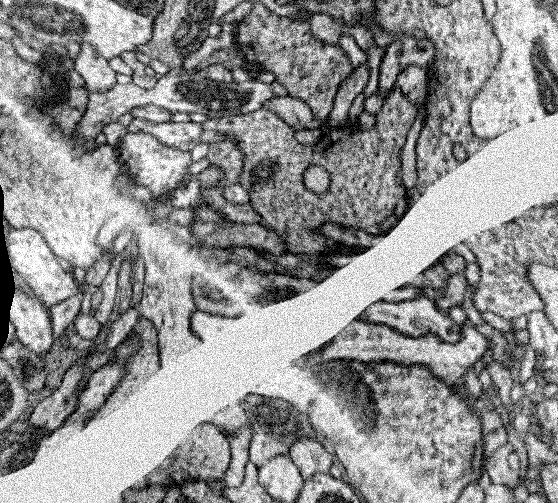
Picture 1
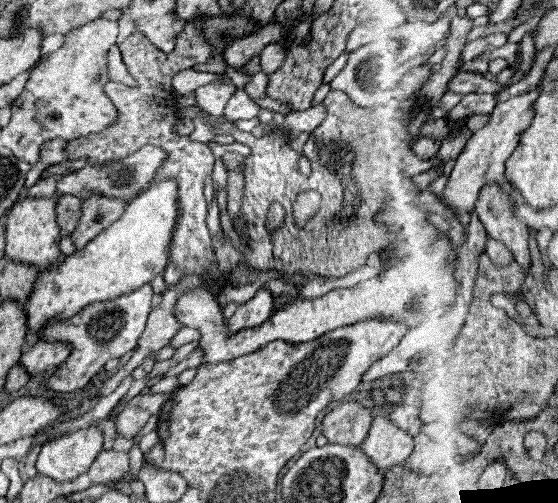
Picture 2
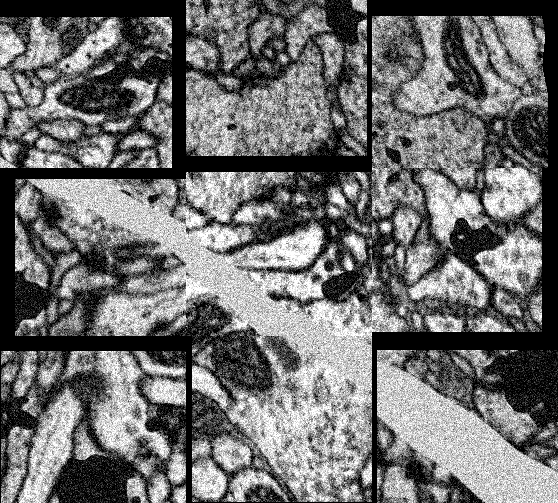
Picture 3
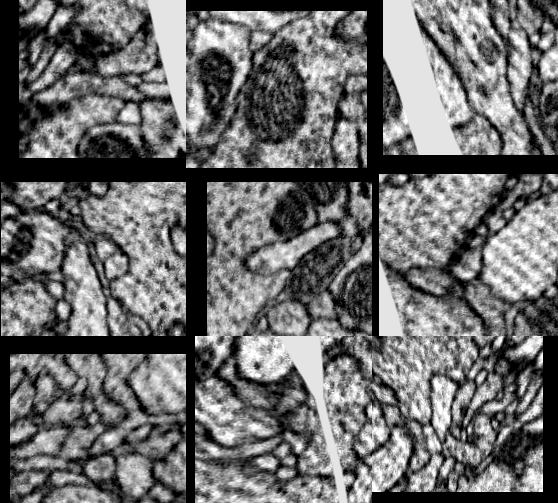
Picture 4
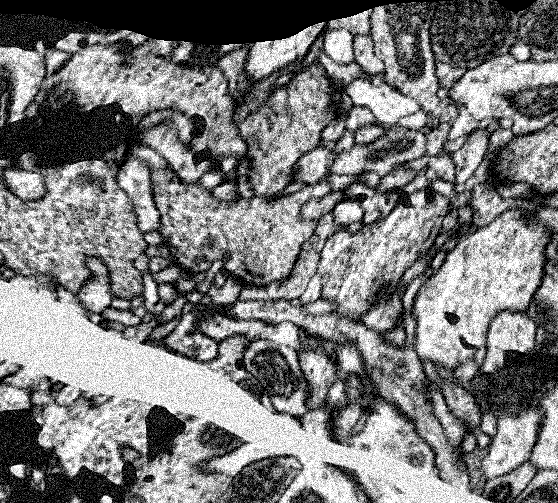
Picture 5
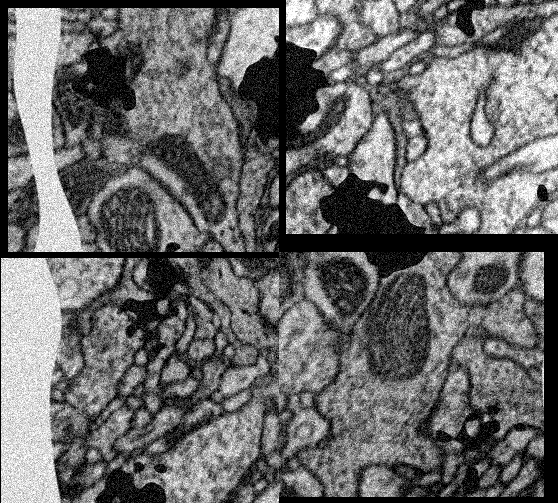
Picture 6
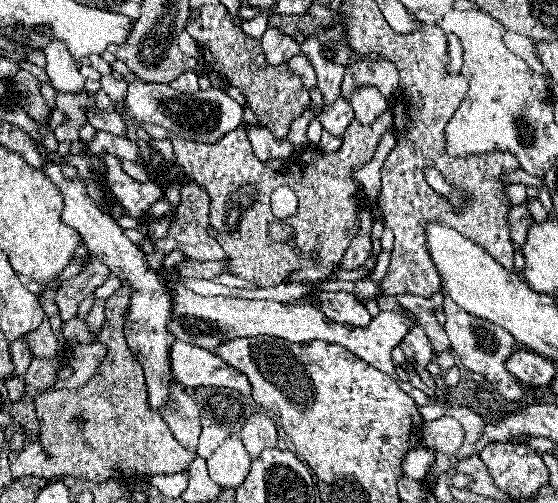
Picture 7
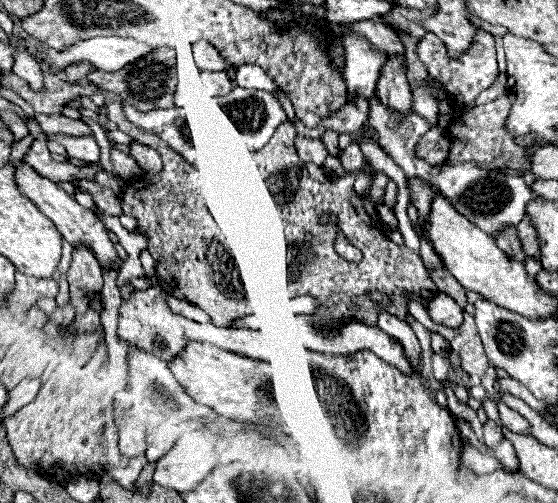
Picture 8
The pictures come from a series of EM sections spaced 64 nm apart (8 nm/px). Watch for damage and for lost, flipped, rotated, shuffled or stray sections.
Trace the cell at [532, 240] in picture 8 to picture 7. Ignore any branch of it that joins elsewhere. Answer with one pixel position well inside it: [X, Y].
[519, 219]

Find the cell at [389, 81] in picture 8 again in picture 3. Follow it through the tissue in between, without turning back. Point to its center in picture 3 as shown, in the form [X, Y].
[332, 49]

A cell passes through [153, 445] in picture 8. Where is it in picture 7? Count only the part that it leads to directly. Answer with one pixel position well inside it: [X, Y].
[212, 437]

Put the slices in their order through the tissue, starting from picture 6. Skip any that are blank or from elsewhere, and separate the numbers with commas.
6, 4, 5, 3, 1, 7, 2, 8

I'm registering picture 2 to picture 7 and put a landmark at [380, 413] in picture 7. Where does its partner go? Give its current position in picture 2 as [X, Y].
[204, 408]

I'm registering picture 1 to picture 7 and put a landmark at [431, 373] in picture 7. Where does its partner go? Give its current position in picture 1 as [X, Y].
[505, 396]

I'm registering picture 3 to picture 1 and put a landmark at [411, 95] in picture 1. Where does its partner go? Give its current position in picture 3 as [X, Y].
[327, 56]

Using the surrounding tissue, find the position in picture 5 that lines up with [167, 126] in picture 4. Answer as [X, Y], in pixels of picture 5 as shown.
[309, 347]

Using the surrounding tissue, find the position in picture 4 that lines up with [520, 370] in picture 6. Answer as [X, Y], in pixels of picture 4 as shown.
[246, 458]

